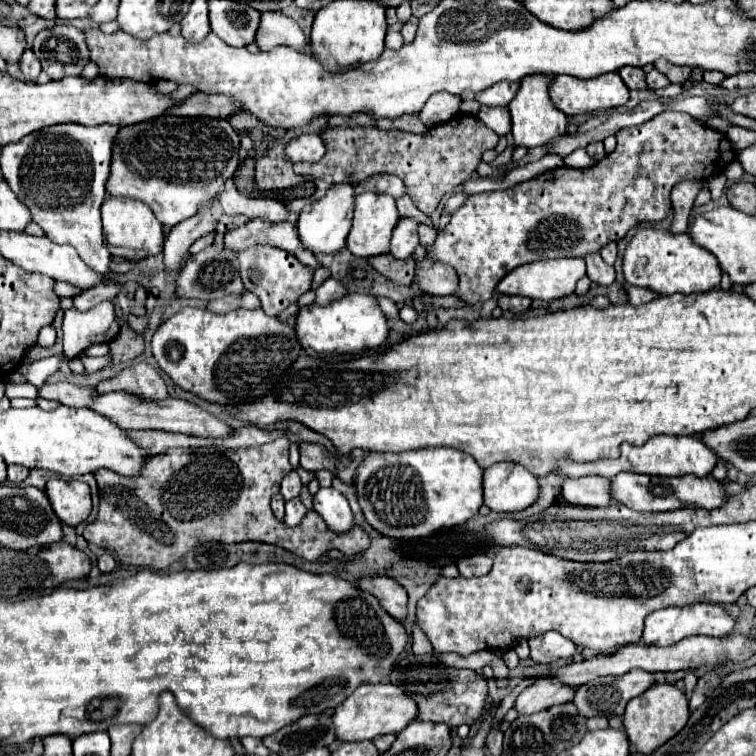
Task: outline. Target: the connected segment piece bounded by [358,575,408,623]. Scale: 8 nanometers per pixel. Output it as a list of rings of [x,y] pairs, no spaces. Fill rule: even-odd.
[[[374,575],[374,577],[360,577],[358,587],[362,591],[372,593],[380,601],[382,609],[386,609],[400,623],[404,623],[408,595],[400,583],[396,583],[390,577],[384,577],[384,575]]]

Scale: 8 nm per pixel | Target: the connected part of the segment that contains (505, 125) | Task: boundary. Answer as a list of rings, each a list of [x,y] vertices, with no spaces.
[[[484,105],[478,111],[478,119],[484,121],[484,125],[488,125],[498,135],[508,135],[512,129],[508,107],[486,107]]]

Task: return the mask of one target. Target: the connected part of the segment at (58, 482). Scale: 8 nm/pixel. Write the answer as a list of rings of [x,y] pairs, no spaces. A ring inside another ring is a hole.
[[[50,479],[46,485],[46,495],[52,503],[54,513],[64,525],[76,527],[86,521],[92,511],[90,487],[78,479]]]

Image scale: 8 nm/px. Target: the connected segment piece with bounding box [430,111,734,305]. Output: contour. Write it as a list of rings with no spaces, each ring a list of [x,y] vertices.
[[[662,111],[658,117],[652,117],[638,127],[622,129],[618,133],[616,149],[590,169],[572,169],[564,165],[504,191],[470,195],[452,215],[450,223],[438,231],[430,257],[458,271],[460,283],[454,293],[458,299],[466,305],[484,303],[492,297],[498,281],[520,265],[542,259],[586,257],[588,253],[598,253],[610,241],[620,241],[638,223],[664,221],[670,213],[670,191],[676,183],[686,179],[706,181],[712,175],[724,173],[732,161],[734,149],[724,133],[696,123],[686,113]]]

